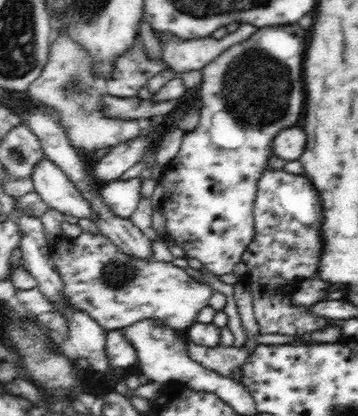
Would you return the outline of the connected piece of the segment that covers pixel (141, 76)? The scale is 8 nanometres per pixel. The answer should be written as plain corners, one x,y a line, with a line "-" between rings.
138,34
130,51
113,64
113,73
109,75
109,79
105,79
109,95
135,97
149,79
169,68
163,59
148,59
140,41

